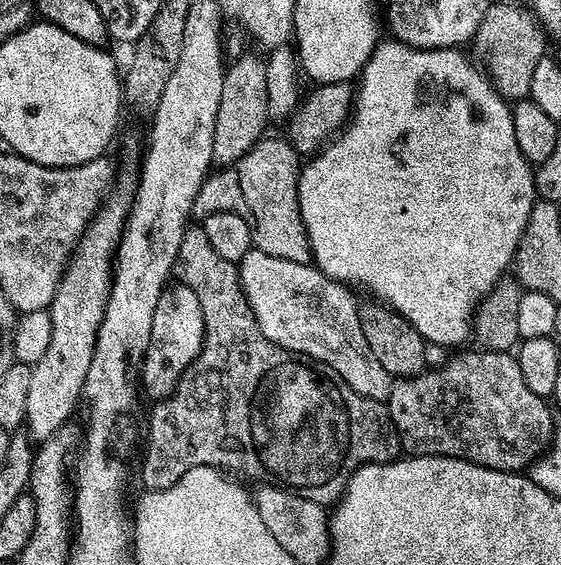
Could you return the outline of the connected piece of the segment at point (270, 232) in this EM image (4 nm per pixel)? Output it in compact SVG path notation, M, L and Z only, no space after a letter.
M265 136L256 143L255 148L246 157L239 158L237 162L233 162L227 168L220 168L209 173L194 200L192 218L203 220L216 211L239 213L249 225L252 233L252 245L255 249L266 252L266 256L311 263L312 249L308 246L308 233L300 215L300 200L298 198L301 169L301 155L297 154L287 137L271 138L271 136Z

